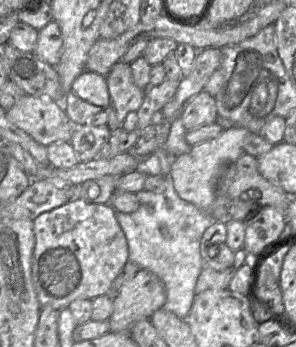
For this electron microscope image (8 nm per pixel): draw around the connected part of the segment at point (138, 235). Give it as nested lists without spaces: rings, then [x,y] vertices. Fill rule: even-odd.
[[[177,116],[171,123],[169,136],[163,150],[152,154],[157,155],[159,159],[161,175],[165,180],[165,190],[162,193],[153,193],[142,189],[135,193],[135,195],[139,203],[145,205],[140,205],[136,211],[129,214],[114,211],[115,218],[127,241],[128,261],[135,263],[140,269],[152,272],[163,282],[166,290],[166,301],[162,308],[175,314],[180,319],[185,319],[189,314],[195,296],[195,285],[204,268],[204,262],[200,254],[202,235],[215,222],[210,211],[201,210],[192,203],[181,199],[173,185],[171,166],[177,156],[187,153],[192,147],[185,139],[186,132],[187,130],[182,123],[181,116]]]

